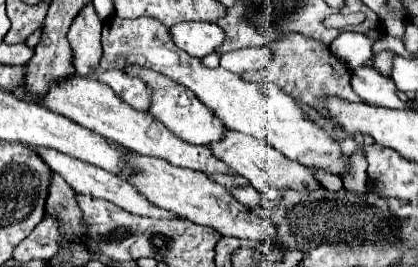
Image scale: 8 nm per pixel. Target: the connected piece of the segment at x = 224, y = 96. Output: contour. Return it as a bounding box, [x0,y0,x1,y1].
[100,17,348,175]

